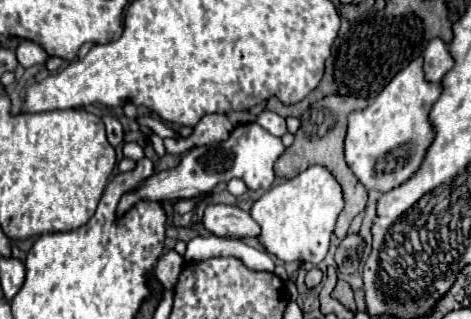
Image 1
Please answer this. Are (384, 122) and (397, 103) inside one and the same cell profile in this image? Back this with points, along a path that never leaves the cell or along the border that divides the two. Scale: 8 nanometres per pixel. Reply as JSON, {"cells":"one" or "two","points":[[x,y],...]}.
{"cells":"one","points":[[386,110]]}

